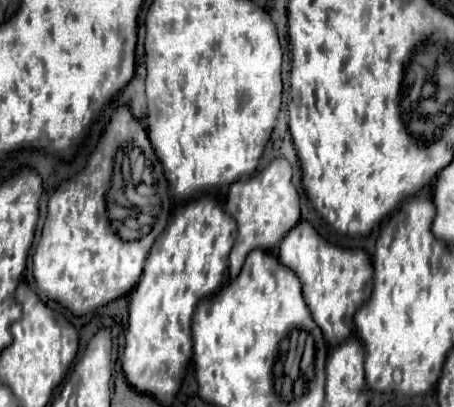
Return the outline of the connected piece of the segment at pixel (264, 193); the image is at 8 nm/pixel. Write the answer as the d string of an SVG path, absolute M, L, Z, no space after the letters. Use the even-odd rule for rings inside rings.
M276 157L258 175L232 183L226 197L226 209L238 225L238 237L230 253L230 277L236 277L244 265L244 257L252 249L272 251L280 245L282 237L300 221L298 191L292 185L292 165L288 163L288 159Z

